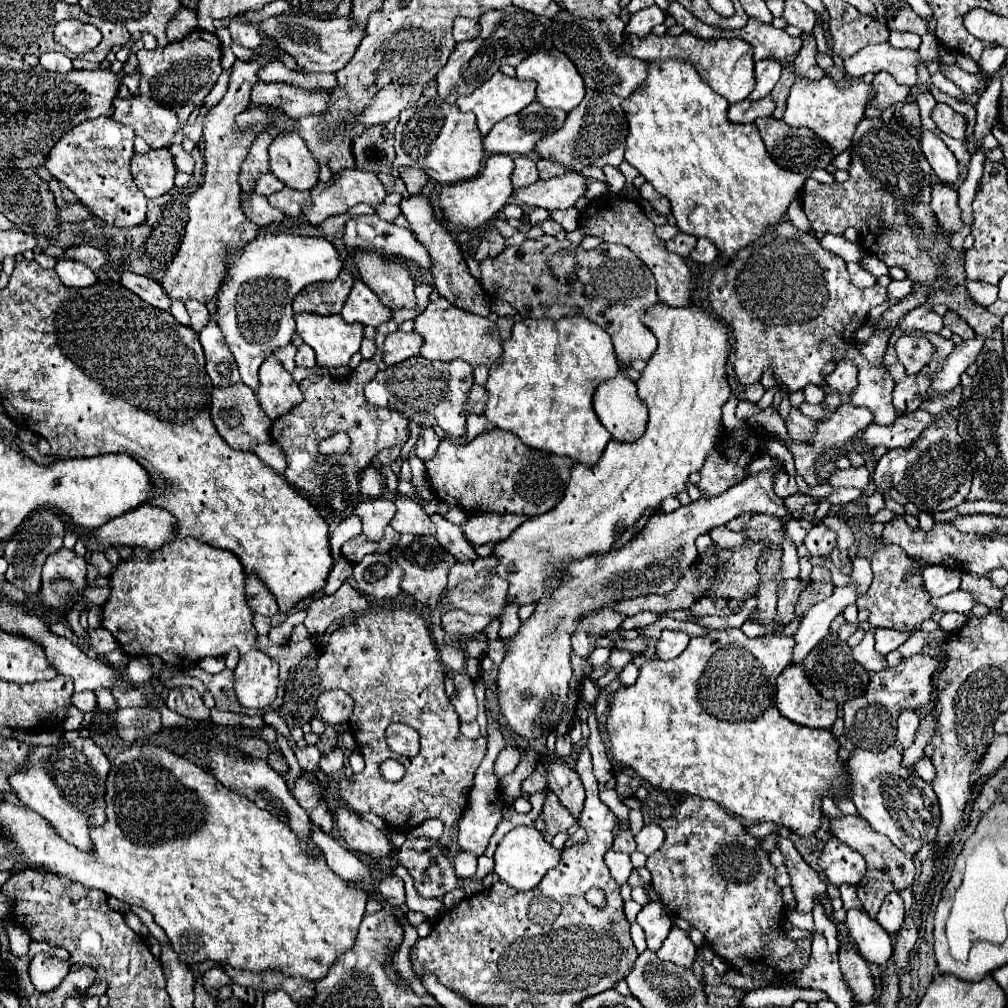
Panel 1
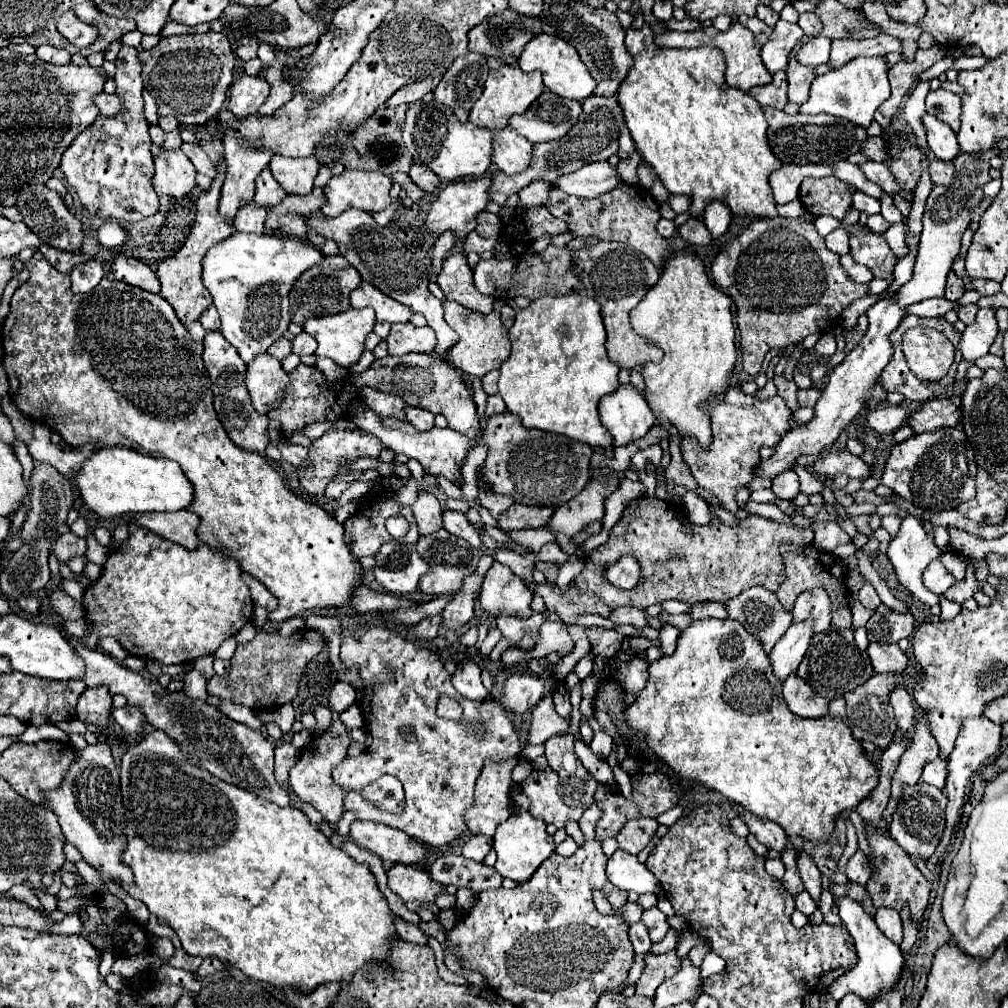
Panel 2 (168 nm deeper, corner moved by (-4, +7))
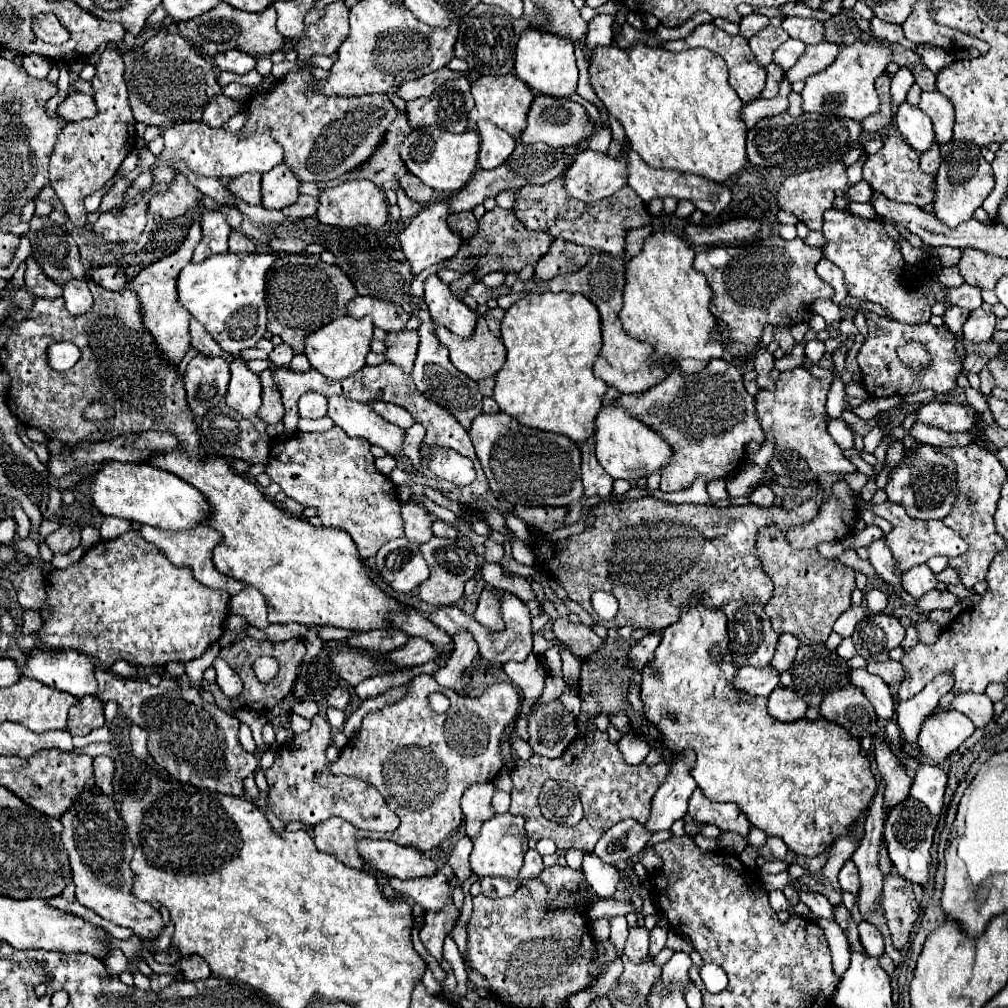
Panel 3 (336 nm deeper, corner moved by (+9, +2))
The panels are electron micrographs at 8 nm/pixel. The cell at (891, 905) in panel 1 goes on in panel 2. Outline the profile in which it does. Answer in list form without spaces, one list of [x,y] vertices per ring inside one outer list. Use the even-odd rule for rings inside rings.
[[[878,908],[874,920],[876,920],[878,928],[880,928],[890,940],[894,940],[896,944],[902,942],[902,920],[900,920],[898,910],[894,910],[894,908]]]

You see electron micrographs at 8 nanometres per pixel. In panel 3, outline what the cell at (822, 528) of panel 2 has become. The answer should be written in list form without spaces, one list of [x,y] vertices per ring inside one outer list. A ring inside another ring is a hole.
[[[825,543],[825,545],[819,545],[817,547],[817,551],[821,553],[821,557],[825,557],[825,559],[837,559],[845,549],[843,549],[843,545],[841,543]]]

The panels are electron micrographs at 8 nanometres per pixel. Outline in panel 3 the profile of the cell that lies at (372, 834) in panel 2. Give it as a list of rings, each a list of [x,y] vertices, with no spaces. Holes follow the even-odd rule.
[[[359,841],[359,853],[363,861],[387,877],[417,879],[433,877],[437,873],[437,863],[419,853],[413,847],[397,847],[393,841]]]

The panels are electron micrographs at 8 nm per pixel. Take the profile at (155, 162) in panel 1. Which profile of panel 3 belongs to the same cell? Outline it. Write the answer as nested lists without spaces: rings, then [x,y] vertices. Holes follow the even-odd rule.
[[[185,175],[177,177],[173,185],[169,185],[169,193],[161,197],[153,197],[149,203],[149,211],[165,217],[165,219],[177,219],[183,217],[189,209],[195,209],[201,201],[201,193],[187,181]]]

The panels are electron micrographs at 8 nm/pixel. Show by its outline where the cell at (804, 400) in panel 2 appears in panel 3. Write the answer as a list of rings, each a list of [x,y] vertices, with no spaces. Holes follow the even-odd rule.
[[[803,367],[781,373],[773,391],[759,389],[755,395],[755,413],[765,431],[765,437],[775,441],[775,451],[769,461],[773,473],[787,475],[795,481],[817,481],[821,473],[855,471],[855,465],[843,457],[843,451],[827,433],[827,393],[829,383],[811,377]]]

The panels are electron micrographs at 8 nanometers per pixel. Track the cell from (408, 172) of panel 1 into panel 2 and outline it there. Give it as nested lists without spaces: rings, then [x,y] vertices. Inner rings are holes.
[[[412,164],[412,168],[410,168],[410,178],[412,178],[424,192],[428,192],[428,194],[432,194],[432,192],[438,188],[438,184],[440,184],[440,178],[434,176],[434,172],[430,172],[430,168],[420,166],[420,164]]]

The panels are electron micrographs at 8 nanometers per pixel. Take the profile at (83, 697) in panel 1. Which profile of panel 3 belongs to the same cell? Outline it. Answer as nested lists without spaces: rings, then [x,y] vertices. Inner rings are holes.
[[[83,697],[69,709],[67,719],[67,731],[71,735],[87,735],[93,729],[99,729],[105,725],[103,717],[103,703],[97,697]]]

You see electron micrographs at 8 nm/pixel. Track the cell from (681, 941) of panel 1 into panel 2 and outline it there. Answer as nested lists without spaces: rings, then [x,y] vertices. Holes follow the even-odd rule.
[[[670,950],[670,952],[660,954],[660,956],[646,958],[646,968],[644,968],[640,980],[636,982],[636,994],[654,998],[656,988],[668,976],[674,976],[674,972],[678,972],[680,968],[682,968],[682,958],[676,954],[676,950]]]

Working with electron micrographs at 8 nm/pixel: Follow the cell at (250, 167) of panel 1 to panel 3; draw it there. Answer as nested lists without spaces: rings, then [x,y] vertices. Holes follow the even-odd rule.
[[[231,233],[229,237],[229,251],[231,253],[253,253],[255,251],[255,243],[247,237],[243,237],[241,233]]]

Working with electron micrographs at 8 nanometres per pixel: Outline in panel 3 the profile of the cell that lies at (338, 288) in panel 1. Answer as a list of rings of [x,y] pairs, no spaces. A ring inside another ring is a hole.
[[[279,253],[279,259],[271,265],[267,273],[267,285],[265,285],[265,303],[267,303],[267,329],[273,335],[279,335],[283,343],[287,343],[295,353],[305,353],[305,337],[319,327],[327,325],[329,321],[347,315],[347,303],[357,297],[357,291],[349,277],[337,267],[327,265],[323,261],[311,261],[319,259],[319,255],[287,255]]]

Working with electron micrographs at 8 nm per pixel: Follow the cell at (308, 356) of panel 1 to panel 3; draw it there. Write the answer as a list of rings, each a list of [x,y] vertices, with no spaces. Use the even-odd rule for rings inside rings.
[[[285,343],[277,345],[277,347],[269,353],[269,361],[271,361],[273,365],[279,365],[279,367],[287,367],[291,359],[293,359],[293,351],[291,351],[289,345],[285,345]]]

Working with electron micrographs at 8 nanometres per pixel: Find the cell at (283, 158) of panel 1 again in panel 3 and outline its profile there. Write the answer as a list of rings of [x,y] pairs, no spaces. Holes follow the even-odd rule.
[[[275,165],[263,173],[261,183],[261,205],[265,209],[283,209],[293,205],[299,197],[299,181],[293,177],[287,165]]]

